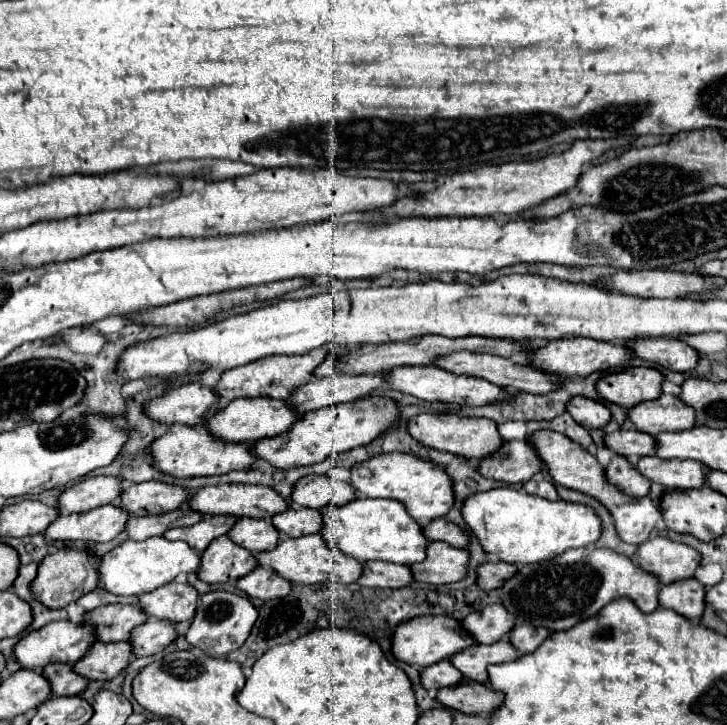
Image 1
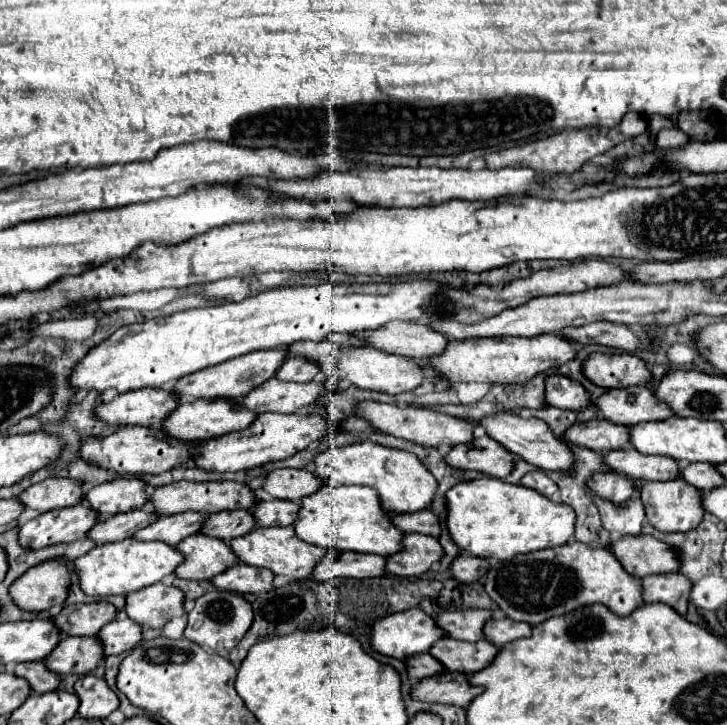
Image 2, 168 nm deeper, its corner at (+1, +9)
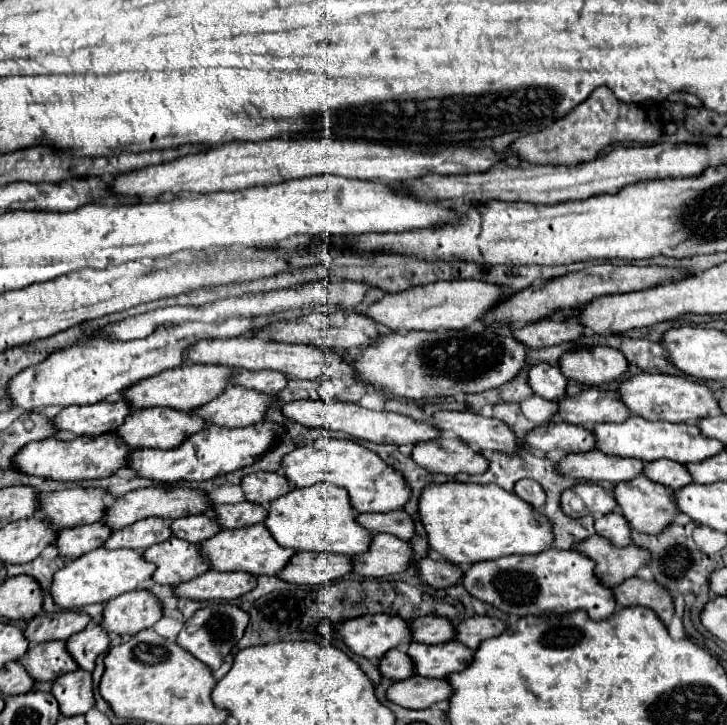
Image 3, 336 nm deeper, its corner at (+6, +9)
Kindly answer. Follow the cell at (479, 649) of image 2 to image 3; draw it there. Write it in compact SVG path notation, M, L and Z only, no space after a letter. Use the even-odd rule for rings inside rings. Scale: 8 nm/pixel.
M457 639L441 645L411 643L407 655L413 659L417 675L437 679L445 679L449 673L463 671L473 661L473 651Z

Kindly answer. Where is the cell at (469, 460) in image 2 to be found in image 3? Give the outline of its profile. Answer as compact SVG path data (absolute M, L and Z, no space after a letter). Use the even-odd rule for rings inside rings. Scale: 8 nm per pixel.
M451 431L439 439L417 443L411 457L417 461L417 465L425 467L431 473L481 475L489 469L487 459L481 453L473 451L465 441L455 437Z

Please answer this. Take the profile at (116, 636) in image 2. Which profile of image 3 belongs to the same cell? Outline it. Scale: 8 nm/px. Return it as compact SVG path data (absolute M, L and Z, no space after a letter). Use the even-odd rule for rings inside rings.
M95 625L77 635L71 635L67 641L67 647L81 669L93 671L95 659L109 649L109 643L111 639L105 633L105 629L101 625Z

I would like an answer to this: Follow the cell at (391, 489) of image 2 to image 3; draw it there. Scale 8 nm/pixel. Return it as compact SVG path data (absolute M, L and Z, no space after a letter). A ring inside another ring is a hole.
M323 437L311 445L297 447L285 455L283 471L293 487L309 487L319 481L329 481L331 485L347 489L351 505L357 513L389 513L403 509L411 497L409 483L397 469L387 465L377 453L349 439Z

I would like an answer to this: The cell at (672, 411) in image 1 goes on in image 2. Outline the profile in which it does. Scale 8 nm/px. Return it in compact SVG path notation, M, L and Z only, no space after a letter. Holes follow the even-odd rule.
M644 385L608 389L596 399L596 409L598 417L626 427L672 417L670 407L666 407L666 403L660 403Z

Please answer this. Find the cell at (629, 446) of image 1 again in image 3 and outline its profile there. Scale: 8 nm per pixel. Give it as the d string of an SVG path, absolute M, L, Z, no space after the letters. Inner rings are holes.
M549 423L533 429L525 443L529 443L535 449L541 451L553 451L563 449L567 453L581 453L581 451L593 451L595 449L595 437L591 429L577 427L573 423Z

